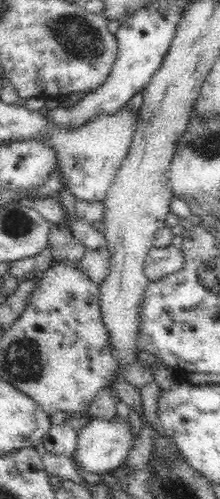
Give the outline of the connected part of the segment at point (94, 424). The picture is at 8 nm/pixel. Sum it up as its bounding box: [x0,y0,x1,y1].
[70,416,134,474]

